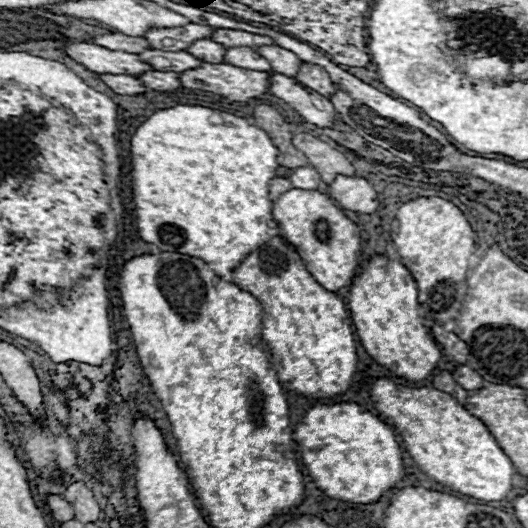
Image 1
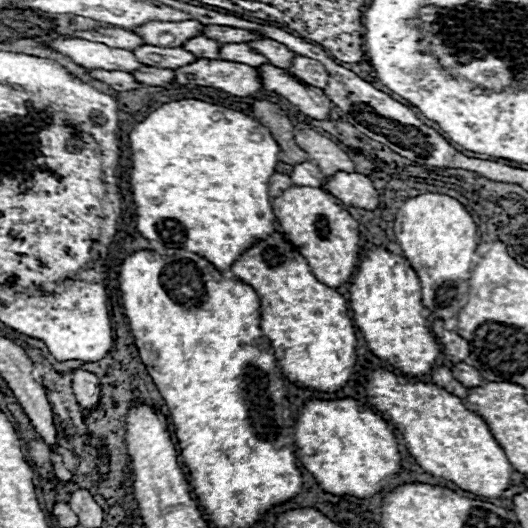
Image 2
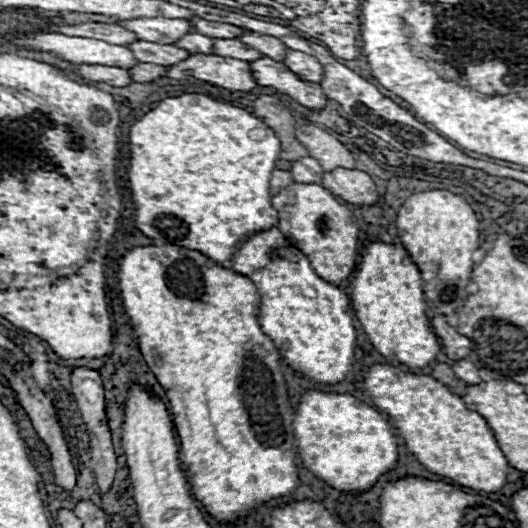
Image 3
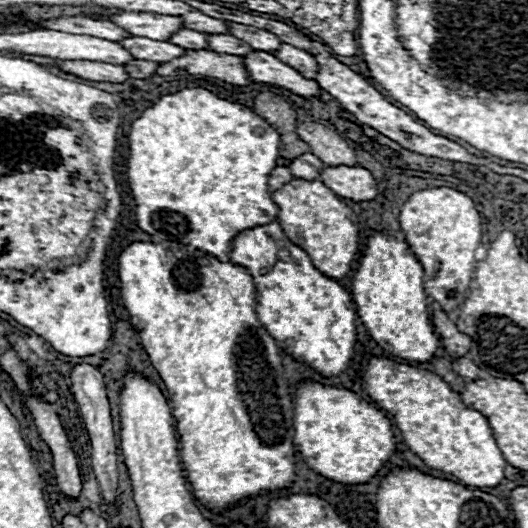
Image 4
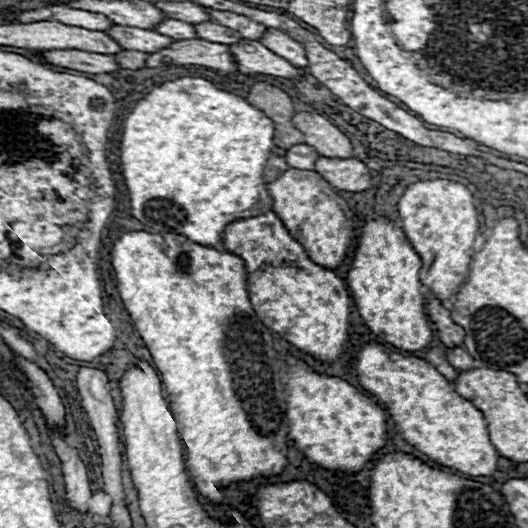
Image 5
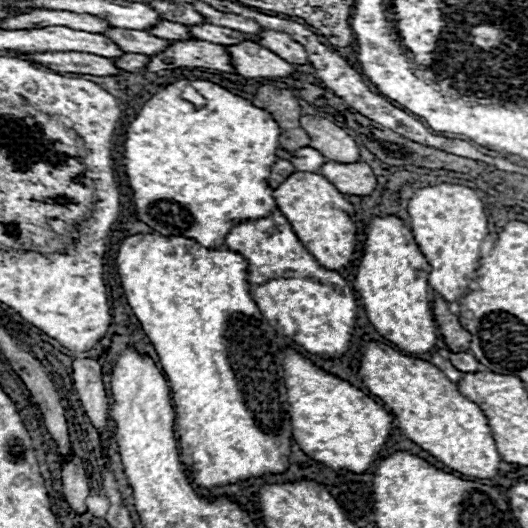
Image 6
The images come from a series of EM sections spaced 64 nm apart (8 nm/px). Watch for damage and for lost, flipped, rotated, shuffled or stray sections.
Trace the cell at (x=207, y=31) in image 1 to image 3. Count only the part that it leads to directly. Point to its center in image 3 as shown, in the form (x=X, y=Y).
(x=158, y=30)

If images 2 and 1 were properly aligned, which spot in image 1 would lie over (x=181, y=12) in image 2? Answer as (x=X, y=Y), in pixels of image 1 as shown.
(x=181, y=12)

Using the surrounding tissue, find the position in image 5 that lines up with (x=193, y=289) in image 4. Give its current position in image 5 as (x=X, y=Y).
(x=187, y=283)

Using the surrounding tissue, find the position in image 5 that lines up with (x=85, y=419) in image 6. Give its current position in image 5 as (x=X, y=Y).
(x=91, y=425)

